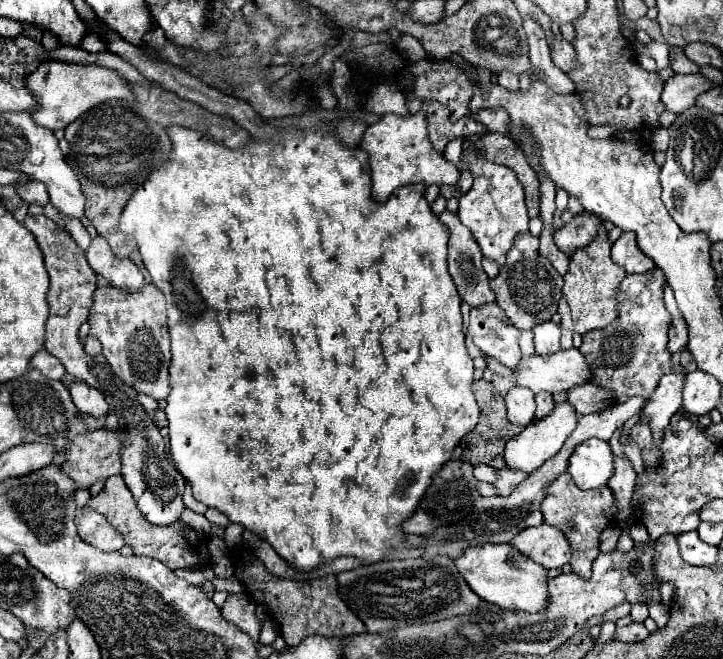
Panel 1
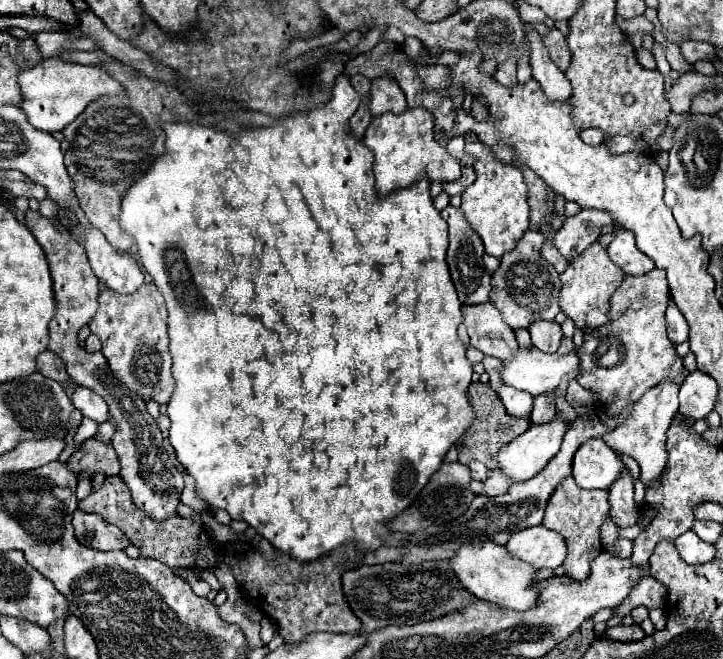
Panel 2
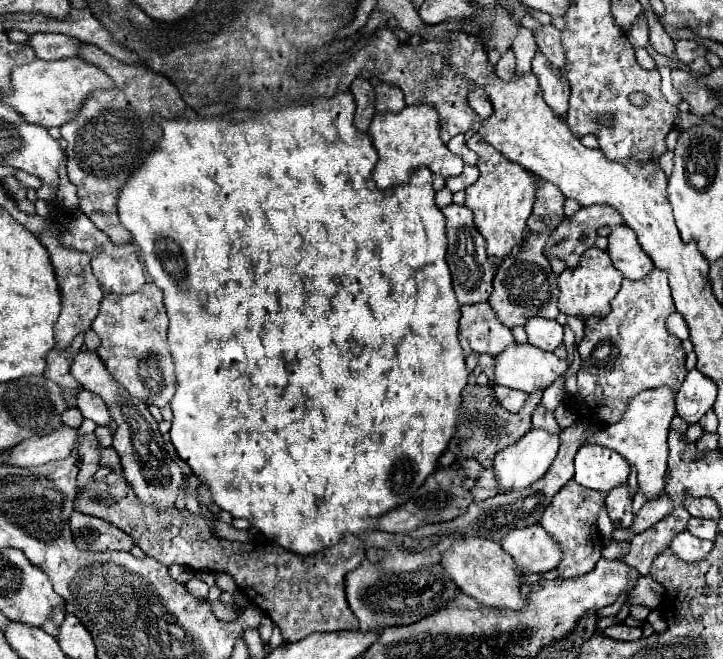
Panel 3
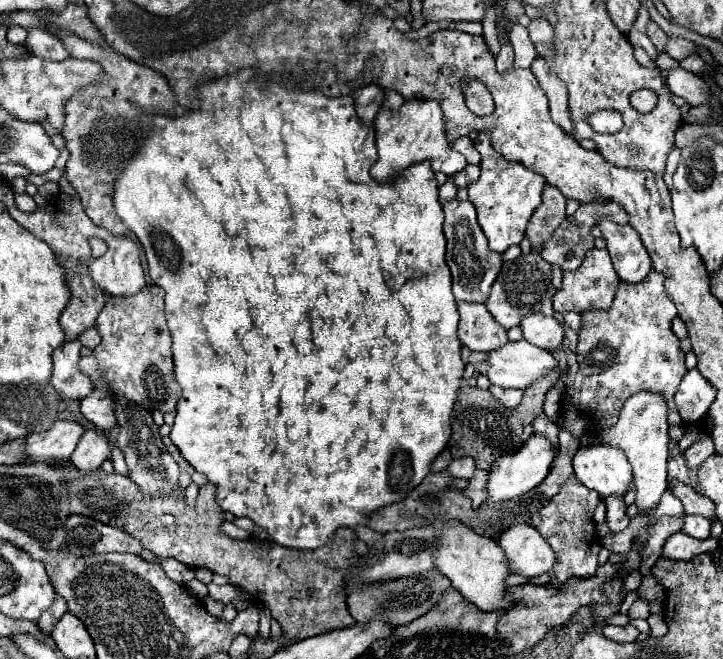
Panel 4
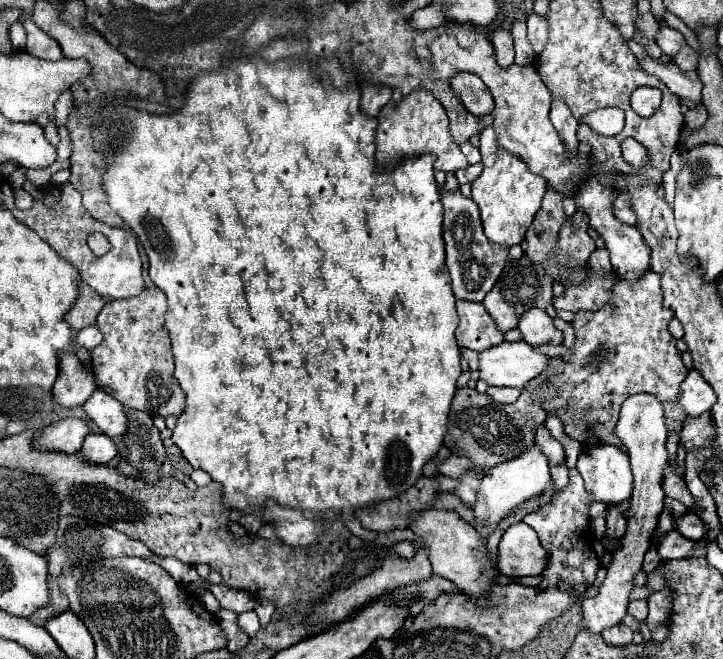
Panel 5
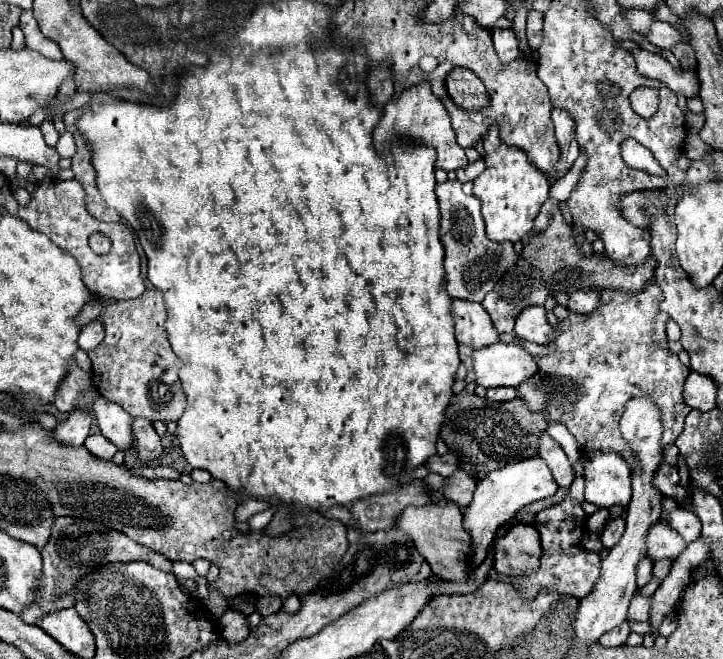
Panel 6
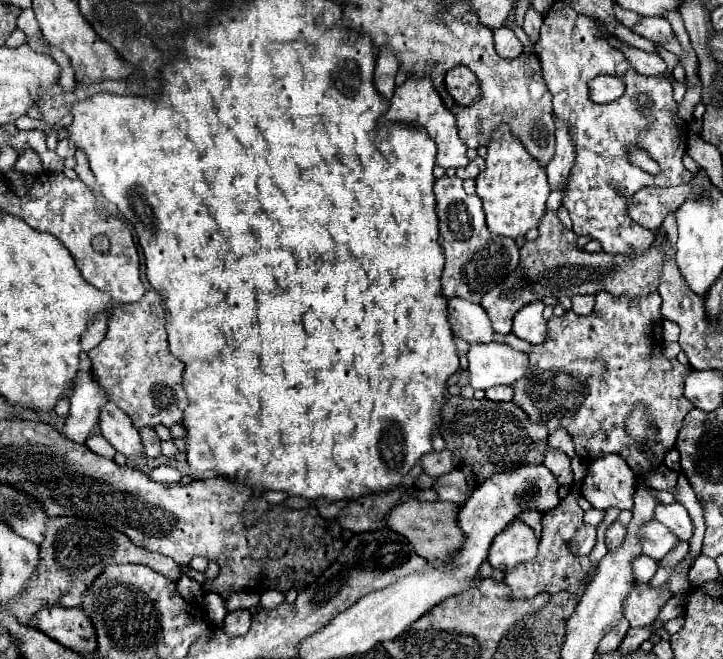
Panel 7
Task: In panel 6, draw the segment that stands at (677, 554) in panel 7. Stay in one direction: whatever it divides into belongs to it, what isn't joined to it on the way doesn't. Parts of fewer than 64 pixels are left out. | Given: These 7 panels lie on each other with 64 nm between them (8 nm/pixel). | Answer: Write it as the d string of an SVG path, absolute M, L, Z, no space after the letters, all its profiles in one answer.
M662 558L662 560L654 562L654 578L664 580L672 568L672 562L674 562L674 558Z

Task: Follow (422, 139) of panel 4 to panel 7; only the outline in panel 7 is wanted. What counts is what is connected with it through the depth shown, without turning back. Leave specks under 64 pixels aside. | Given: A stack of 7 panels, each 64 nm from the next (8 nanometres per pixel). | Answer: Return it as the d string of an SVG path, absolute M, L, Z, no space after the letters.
M410 76L402 86L398 86L392 100L390 100L386 120L390 120L390 122L414 122L414 124L424 126L428 130L428 136L438 146L438 156L436 156L438 166L442 166L442 168L460 168L460 166L466 166L470 162L468 156L466 156L468 148L466 148L466 144L462 142L462 138L458 134L456 120L454 120L452 112L448 112L448 108L444 108L444 102L440 100L440 94L434 90L430 76L424 76L424 78Z

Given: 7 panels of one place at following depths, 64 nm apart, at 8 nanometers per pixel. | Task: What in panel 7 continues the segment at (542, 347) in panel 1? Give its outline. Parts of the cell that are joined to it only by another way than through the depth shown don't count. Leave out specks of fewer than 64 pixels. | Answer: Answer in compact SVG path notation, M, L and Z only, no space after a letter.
M538 300L520 308L514 316L512 332L530 344L542 344L546 338L546 320L542 318L542 310L544 304Z

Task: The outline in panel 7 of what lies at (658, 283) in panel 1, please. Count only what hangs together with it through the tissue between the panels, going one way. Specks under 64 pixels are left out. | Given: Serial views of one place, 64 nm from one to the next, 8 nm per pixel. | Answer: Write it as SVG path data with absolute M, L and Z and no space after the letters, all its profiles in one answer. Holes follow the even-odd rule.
M600 292L596 294L594 310L588 316L578 316L574 312L566 312L562 318L554 316L552 320L548 320L548 338L528 352L530 370L526 378L520 378L516 384L512 384L512 402L522 408L532 422L542 422L548 432L564 428L572 436L576 454L582 460L596 460L606 454L620 454L638 476L648 472L648 468L660 466L664 454L676 444L676 436L684 416L694 408L694 404L690 404L684 396L684 380L692 372L690 366L684 366L678 360L666 360L662 354L664 318L660 314L660 304L662 298L658 292L636 300ZM636 404L646 408L648 420L652 422L656 438L652 442L654 456L648 456L648 452L644 452L626 432L624 422L628 420Z

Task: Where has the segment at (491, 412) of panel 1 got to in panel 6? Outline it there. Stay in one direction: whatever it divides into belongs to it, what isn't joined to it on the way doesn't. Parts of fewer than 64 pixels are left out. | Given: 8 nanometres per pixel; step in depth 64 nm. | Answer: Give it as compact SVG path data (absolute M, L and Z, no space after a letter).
M460 392L452 396L446 408L440 438L446 442L448 450L458 456L462 470L480 482L484 476L488 476L488 472L498 470L512 460L516 462L538 456L540 436L546 432L546 426L548 422L544 416L530 412L518 398L512 402L492 402L488 398Z

